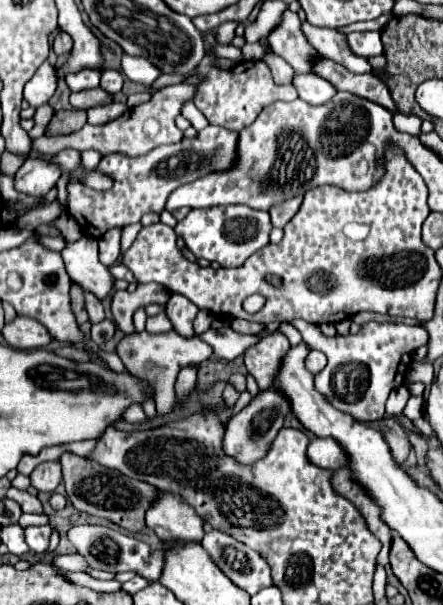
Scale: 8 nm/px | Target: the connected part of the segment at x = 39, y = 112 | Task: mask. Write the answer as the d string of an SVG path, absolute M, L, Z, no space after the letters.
M48 103L40 106L36 110L36 121L35 128L29 131L28 135L31 139L36 139L45 133L45 128L51 120L54 110L49 106Z

